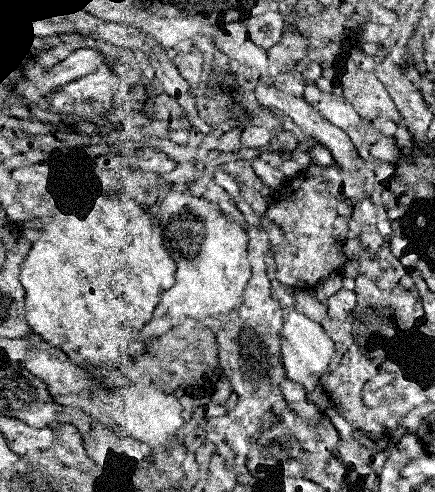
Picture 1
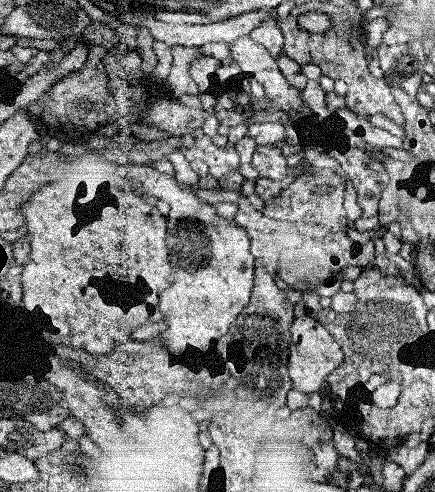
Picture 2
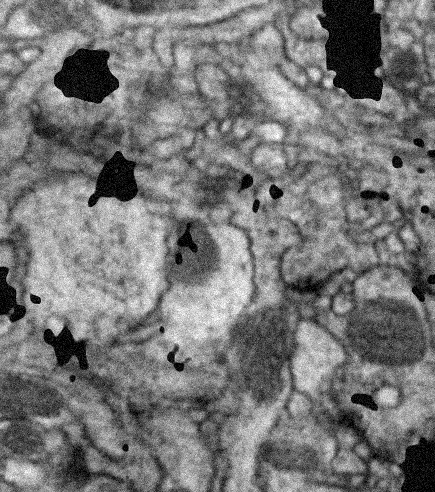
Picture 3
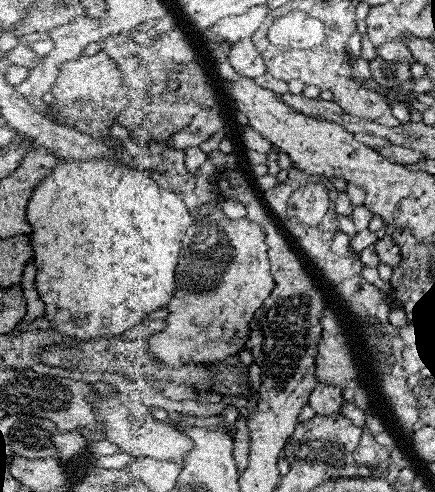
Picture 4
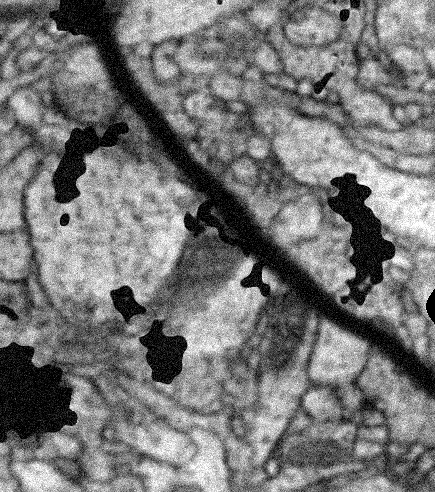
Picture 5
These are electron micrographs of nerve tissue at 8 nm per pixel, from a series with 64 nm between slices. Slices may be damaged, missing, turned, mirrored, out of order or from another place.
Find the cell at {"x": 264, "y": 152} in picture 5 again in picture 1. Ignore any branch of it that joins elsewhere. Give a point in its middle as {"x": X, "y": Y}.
{"x": 254, "y": 137}

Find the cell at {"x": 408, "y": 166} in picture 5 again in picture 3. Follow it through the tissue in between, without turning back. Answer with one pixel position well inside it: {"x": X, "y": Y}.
{"x": 402, "y": 145}

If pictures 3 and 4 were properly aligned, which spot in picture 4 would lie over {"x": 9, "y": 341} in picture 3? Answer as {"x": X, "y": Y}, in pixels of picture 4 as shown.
{"x": 15, "y": 338}

